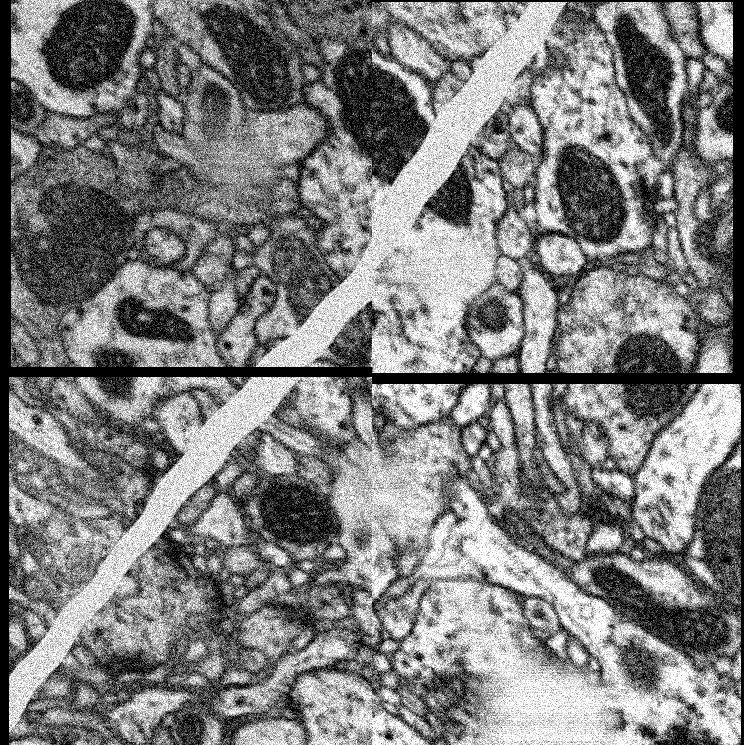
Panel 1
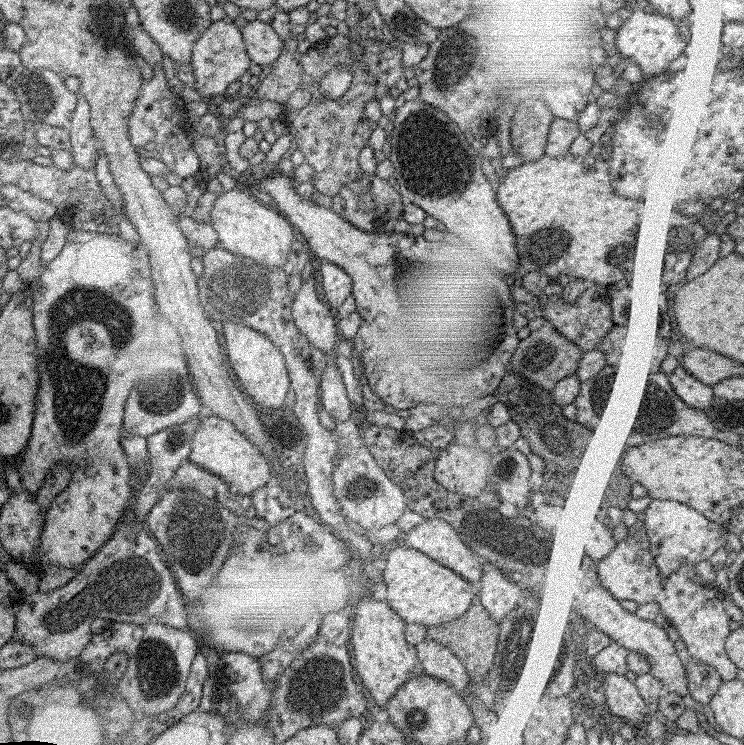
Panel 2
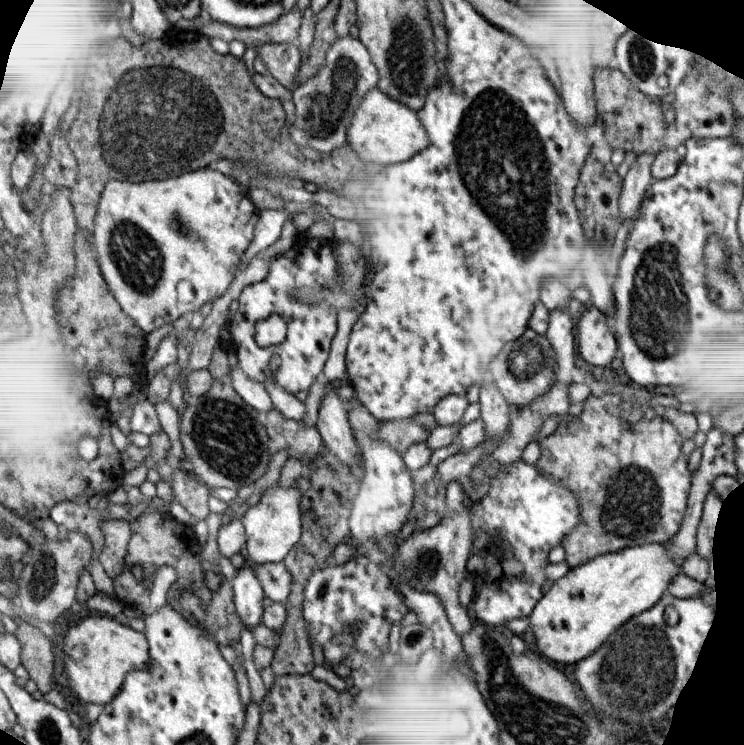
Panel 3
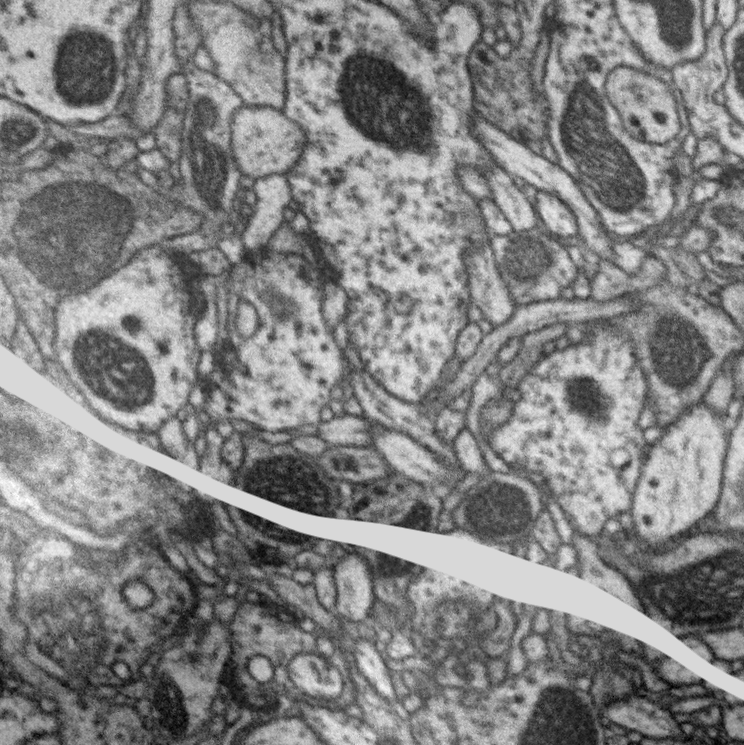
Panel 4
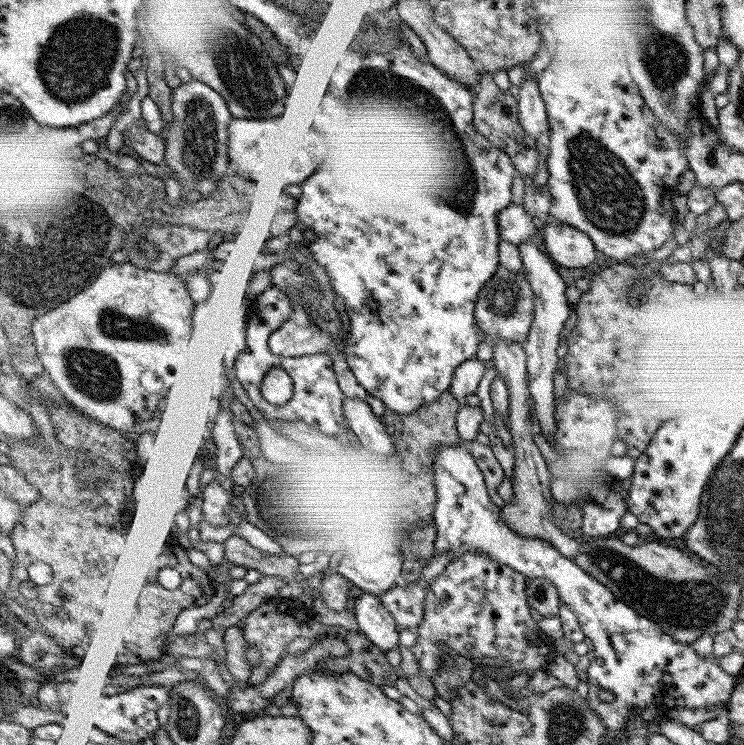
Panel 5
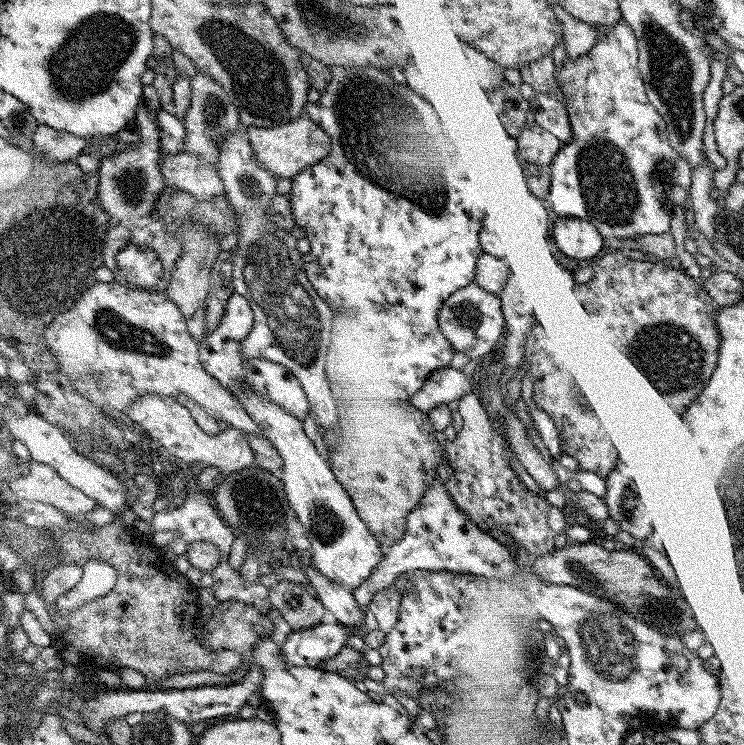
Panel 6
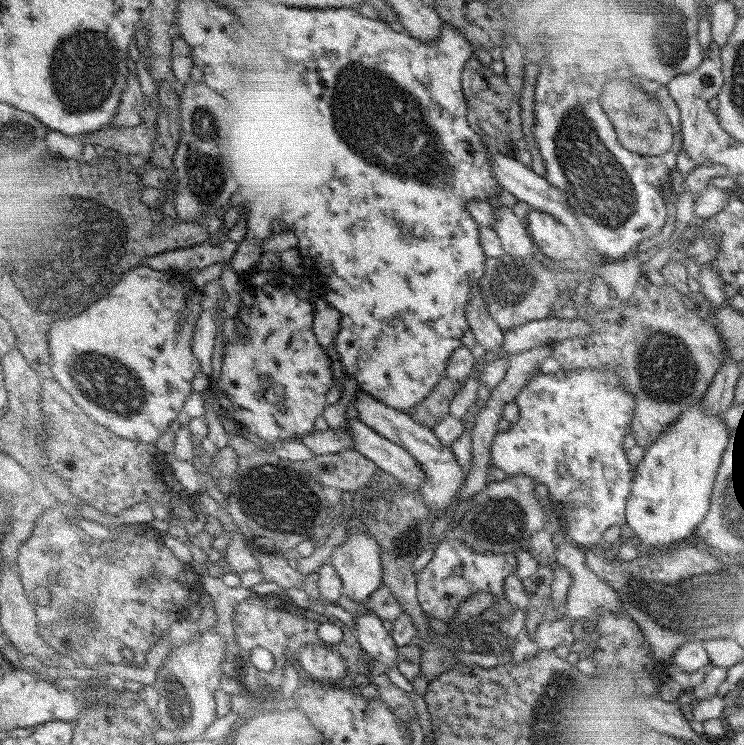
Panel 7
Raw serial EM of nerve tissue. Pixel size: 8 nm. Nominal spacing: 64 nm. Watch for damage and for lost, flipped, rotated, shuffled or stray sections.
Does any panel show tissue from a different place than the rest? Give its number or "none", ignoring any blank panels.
2

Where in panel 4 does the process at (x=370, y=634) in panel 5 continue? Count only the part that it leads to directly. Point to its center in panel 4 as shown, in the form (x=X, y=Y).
(x=369, y=663)

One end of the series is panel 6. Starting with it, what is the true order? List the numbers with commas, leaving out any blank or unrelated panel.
6, 1, 5, 3, 7, 4

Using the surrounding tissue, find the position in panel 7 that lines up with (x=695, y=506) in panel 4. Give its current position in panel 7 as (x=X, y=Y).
(x=689, y=520)

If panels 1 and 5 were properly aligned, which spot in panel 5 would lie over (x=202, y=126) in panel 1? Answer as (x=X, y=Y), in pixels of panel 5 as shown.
(x=190, y=135)

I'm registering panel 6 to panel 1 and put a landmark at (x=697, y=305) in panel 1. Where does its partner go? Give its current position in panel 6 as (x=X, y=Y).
(x=718, y=292)

